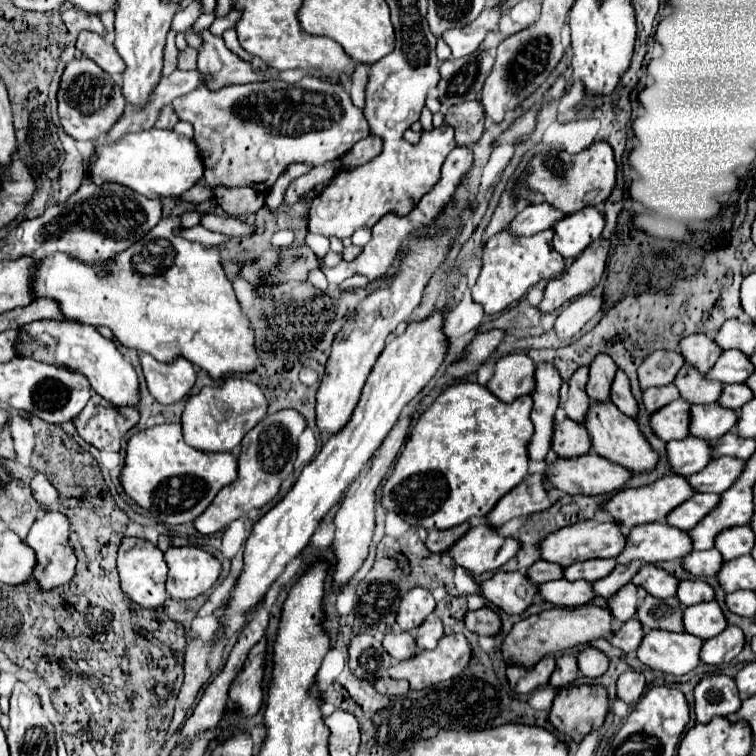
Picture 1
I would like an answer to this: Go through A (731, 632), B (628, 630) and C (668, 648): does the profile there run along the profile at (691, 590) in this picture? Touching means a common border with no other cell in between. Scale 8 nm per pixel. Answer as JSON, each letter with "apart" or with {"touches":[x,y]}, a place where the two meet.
{"A":"apart","B":"apart","C":"apart"}

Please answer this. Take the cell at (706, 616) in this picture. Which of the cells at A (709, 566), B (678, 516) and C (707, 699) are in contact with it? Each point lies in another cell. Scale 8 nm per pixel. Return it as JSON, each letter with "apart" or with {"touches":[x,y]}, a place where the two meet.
{"A":"apart","B":"apart","C":"apart"}

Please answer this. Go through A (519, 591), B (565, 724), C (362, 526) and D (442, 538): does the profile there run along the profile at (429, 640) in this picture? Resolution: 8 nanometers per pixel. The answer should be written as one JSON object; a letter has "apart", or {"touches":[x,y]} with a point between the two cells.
{"A":"apart","B":"apart","C":"apart","D":"apart"}

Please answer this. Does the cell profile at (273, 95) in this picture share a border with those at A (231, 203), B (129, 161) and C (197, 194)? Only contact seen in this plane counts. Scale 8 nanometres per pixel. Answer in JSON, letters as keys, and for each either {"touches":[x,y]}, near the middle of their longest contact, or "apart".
{"A":{"touches":[240,186]},"B":{"touches":[200,157]},"C":{"touches":[208,184]}}

